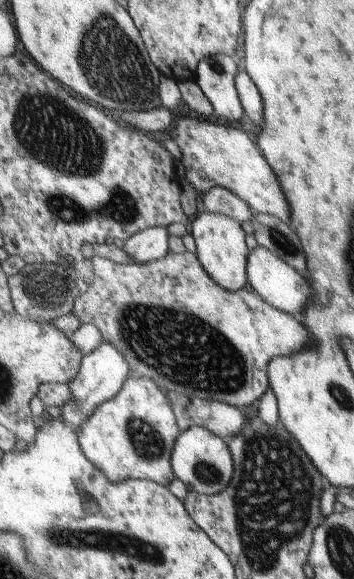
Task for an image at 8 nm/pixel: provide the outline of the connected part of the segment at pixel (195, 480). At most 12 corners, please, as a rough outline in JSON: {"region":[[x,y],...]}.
{"region":[[182,431],[172,467],[188,491],[222,493],[235,472],[228,443]]}

